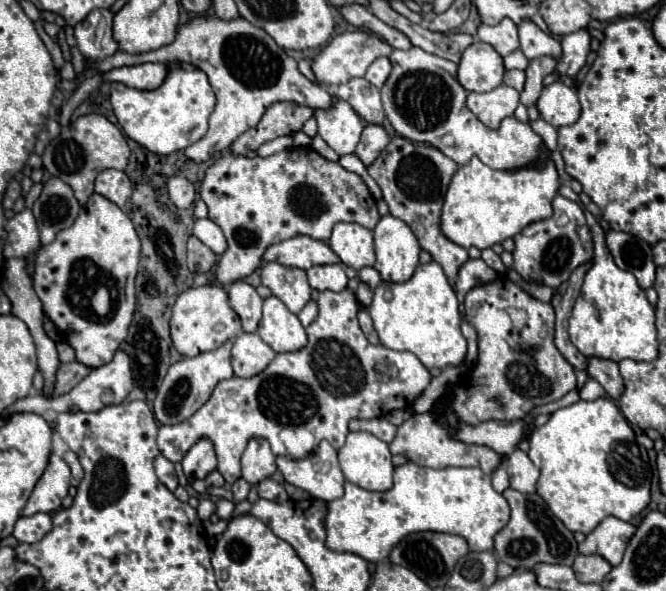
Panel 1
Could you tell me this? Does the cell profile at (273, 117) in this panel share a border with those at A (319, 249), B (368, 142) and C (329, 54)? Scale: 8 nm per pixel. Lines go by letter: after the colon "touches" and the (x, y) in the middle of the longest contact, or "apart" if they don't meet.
A: apart
B: apart
C: apart

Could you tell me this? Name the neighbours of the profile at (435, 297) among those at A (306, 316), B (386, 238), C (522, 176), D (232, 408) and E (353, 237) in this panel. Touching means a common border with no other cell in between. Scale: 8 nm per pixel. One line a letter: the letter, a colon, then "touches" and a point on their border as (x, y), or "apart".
A: apart
B: touches (405, 280)
C: apart
D: touches (408, 352)
E: apart

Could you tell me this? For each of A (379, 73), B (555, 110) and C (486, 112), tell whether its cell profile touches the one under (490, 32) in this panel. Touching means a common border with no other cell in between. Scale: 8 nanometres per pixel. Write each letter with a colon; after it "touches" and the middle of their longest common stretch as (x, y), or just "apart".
A: apart
B: apart
C: apart

